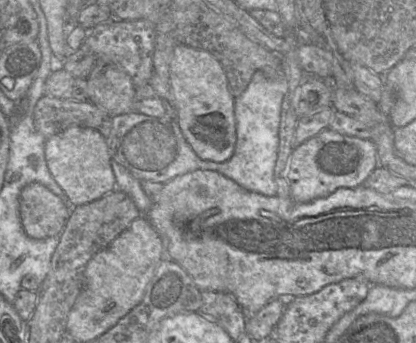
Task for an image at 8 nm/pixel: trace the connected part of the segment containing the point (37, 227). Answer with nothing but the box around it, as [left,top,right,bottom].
[19,183,70,239]

